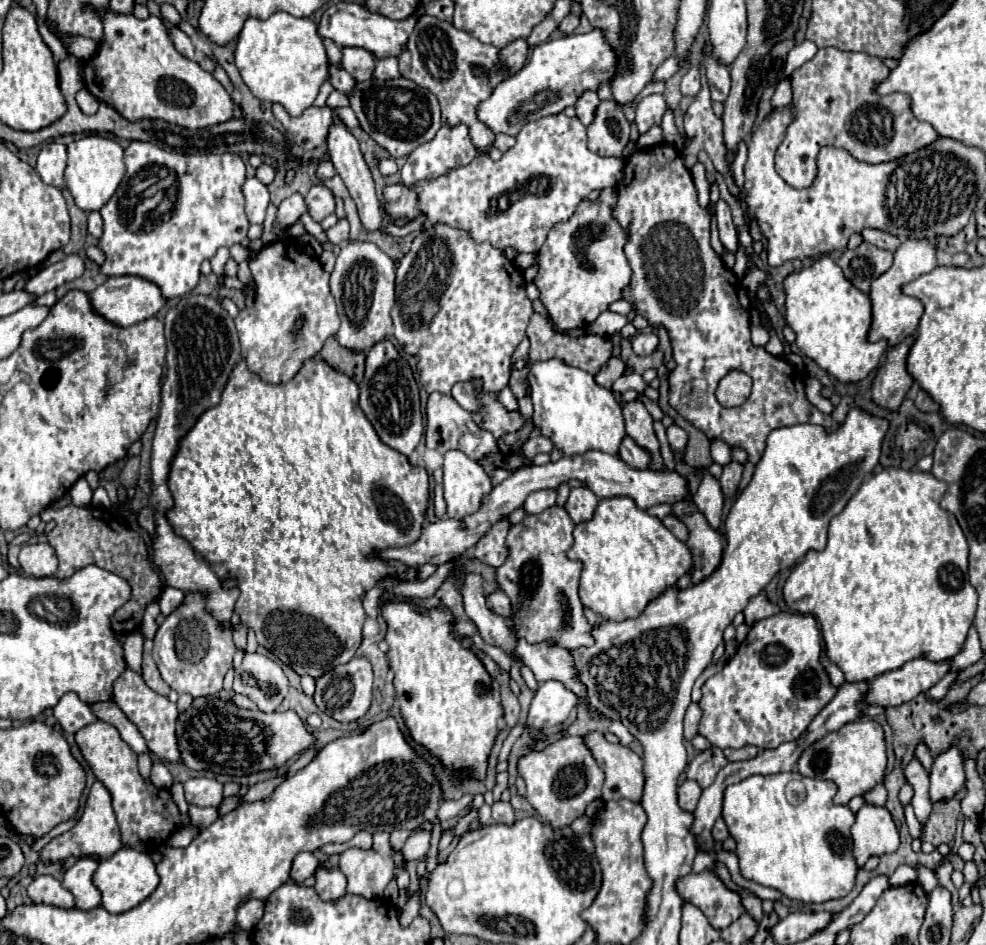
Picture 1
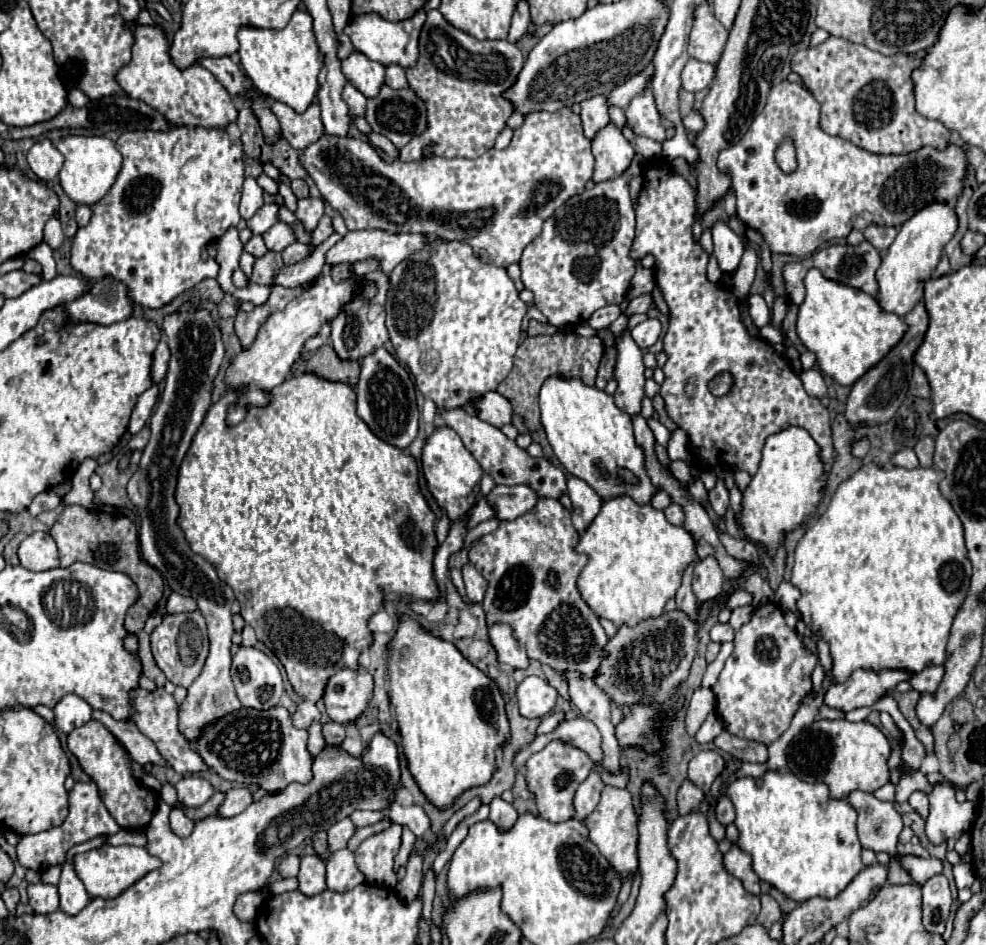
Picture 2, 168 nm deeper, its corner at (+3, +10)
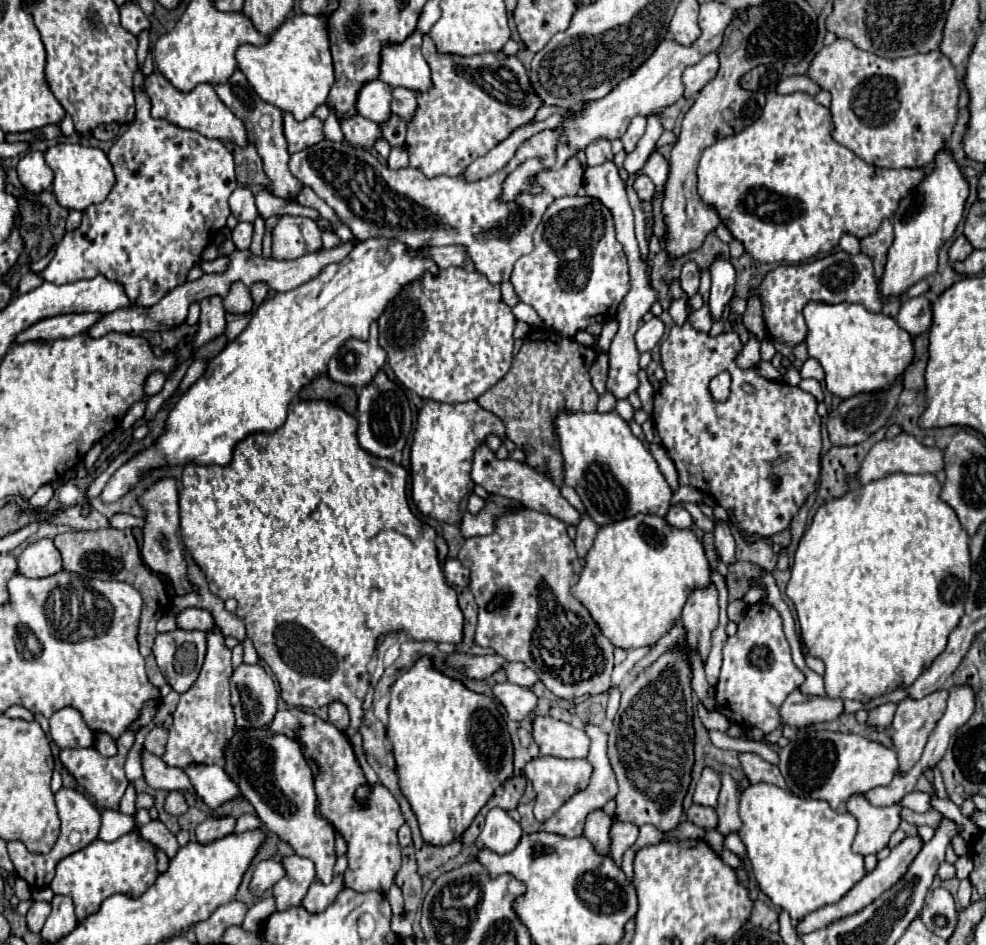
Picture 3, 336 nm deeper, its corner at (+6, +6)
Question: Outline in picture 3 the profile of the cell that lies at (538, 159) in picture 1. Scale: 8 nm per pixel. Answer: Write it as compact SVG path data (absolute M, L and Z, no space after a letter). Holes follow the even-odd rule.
M542 130L528 138L502 170L474 182L468 182L464 174L426 178L414 168L390 170L368 150L352 146L346 140L322 140L302 152L292 154L290 172L304 186L310 186L358 240L390 238L410 248L448 244L462 246L466 248L476 270L490 282L500 284L510 278L514 262L534 250L532 236L546 208L562 196L574 196L584 184L586 166L578 160L578 156L568 158L564 166L556 166L558 140L558 130ZM528 158L538 158L544 166L544 170L534 176L534 182L542 188L542 192L522 192L514 202L502 202L500 196L504 180Z

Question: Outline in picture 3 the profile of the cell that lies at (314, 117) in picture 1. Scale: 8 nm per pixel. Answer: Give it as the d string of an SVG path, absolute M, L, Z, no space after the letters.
M284 112L284 136L288 140L288 152L296 154L308 146L318 144L324 138L322 122L316 116L298 122L290 112Z

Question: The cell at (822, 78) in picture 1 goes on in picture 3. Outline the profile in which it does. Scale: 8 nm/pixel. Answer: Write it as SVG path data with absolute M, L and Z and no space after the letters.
M836 40L824 46L808 66L806 72L822 90L832 94L832 138L860 156L864 162L880 168L922 168L930 164L938 152L944 150L952 136L958 114L958 78L952 62L940 52L914 54L908 58L880 58L876 54L858 50L850 40Z

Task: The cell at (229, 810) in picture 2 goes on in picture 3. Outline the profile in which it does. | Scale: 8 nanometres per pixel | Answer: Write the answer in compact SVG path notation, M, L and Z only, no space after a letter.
M208 816L196 828L196 840L198 842L212 842L214 838L222 838L222 836L234 832L234 826L236 826L236 818L234 816L222 816L222 818Z

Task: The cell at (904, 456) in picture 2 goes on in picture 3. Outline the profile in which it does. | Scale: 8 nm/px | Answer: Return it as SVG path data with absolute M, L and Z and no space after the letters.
M902 432L896 438L882 440L882 442L876 442L872 446L872 450L866 456L866 460L862 462L862 470L858 474L858 482L860 484L868 484L872 480L880 480L880 478L886 478L886 476L896 474L896 472L902 472L902 474L932 472L932 474L936 474L938 470L942 470L942 450L940 448L926 448L914 436Z

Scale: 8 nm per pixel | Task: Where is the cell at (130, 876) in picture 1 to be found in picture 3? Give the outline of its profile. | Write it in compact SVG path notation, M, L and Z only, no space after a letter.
M126 834L118 838L116 842L102 842L94 840L90 846L66 856L56 866L56 876L50 882L50 888L54 894L66 894L74 898L76 916L78 920L86 918L86 914L92 914L98 910L102 900L106 900L110 894L116 892L130 892L130 894L142 894L148 886L154 884L158 876L156 870L156 852L150 842L144 842L138 834Z

